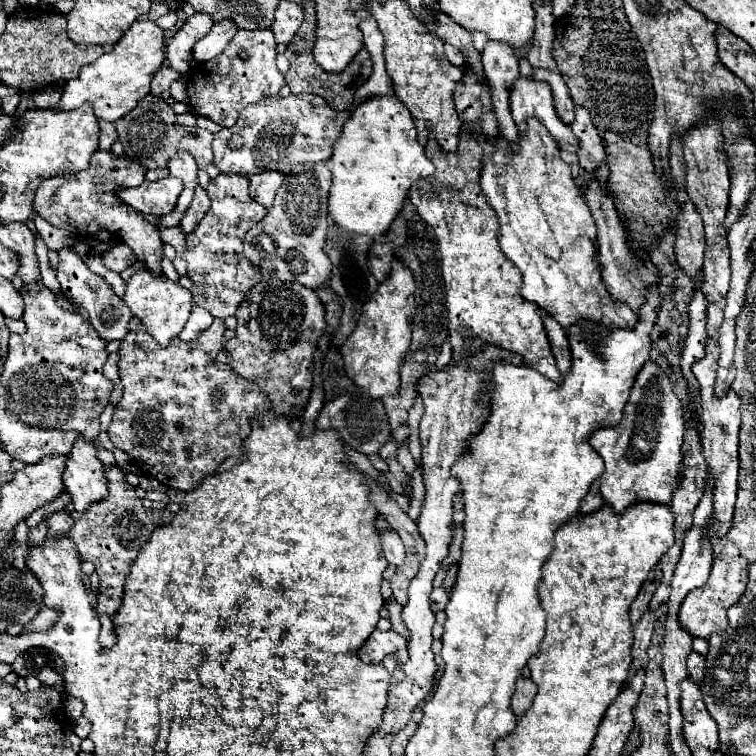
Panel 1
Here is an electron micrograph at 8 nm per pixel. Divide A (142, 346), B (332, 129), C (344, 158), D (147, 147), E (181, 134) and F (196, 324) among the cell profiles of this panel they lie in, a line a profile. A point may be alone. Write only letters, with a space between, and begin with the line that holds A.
A
B
C
D E
F

